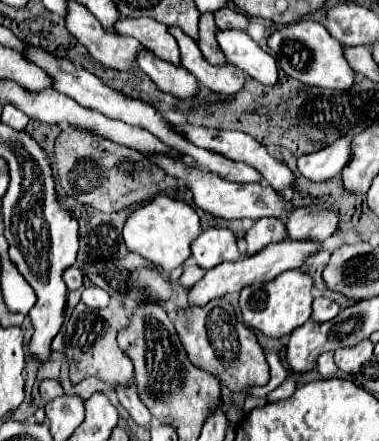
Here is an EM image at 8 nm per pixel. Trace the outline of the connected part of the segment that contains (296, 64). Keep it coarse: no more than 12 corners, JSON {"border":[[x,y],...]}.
{"border":[[318,21],[276,29],[268,47],[304,85],[350,89],[344,47]]}

